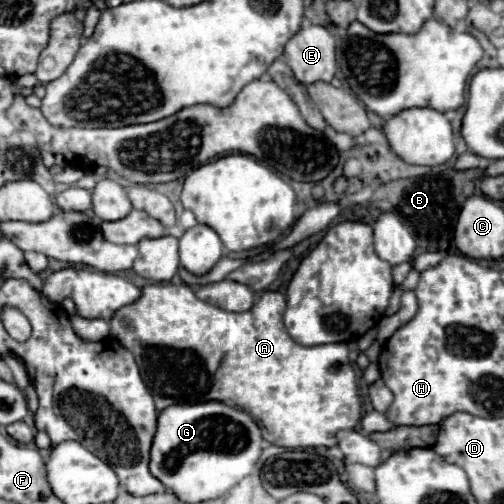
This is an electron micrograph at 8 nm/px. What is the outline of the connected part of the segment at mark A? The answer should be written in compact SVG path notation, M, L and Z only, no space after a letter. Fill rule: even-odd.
M150 284L150 286L142 288L142 296L134 304L120 308L114 314L114 318L110 322L110 336L116 338L124 348L128 348L134 354L136 364L138 364L140 374L142 374L142 380L150 388L158 412L162 412L166 406L172 406L172 404L194 404L194 402L220 400L232 408L240 408L240 410L248 412L260 424L262 438L274 446L282 446L282 448L290 448L290 450L292 448L318 448L318 446L332 448L332 446L336 446L336 432L338 430L358 428L358 424L362 420L362 402L358 396L356 374L354 374L354 368L352 368L350 358L348 358L350 350L346 344L322 344L322 346L312 346L312 348L296 344L284 328L284 322L282 322L284 308L286 308L286 298L280 292L264 292L262 298L258 300L258 304L254 304L250 310L234 314L234 312L226 312L214 304L198 300L188 284L180 284L180 286L178 284Z

